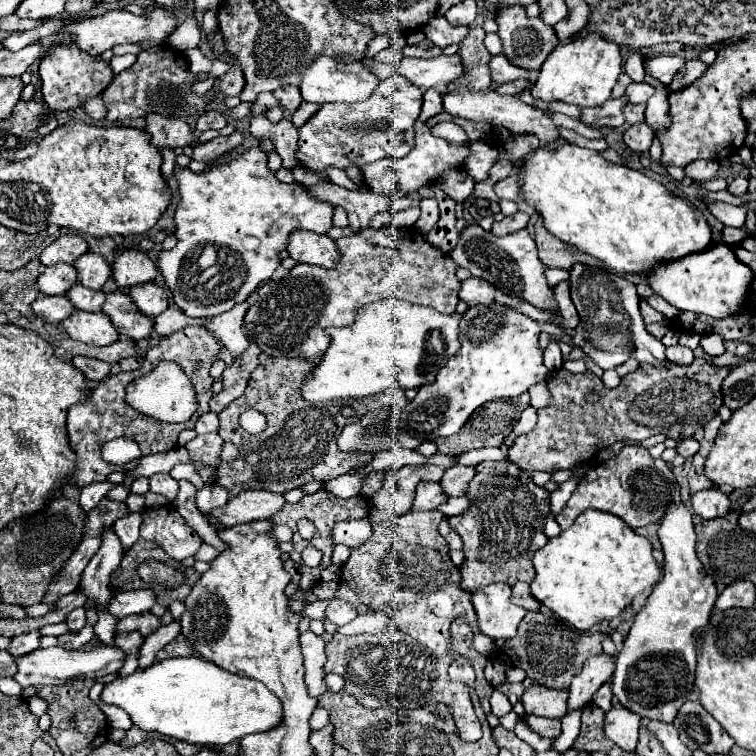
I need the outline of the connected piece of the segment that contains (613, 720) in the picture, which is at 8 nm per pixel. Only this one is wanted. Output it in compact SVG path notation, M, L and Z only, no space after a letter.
M613 706L605 714L605 734L625 752L635 752L639 740L641 716L629 712L627 708Z

